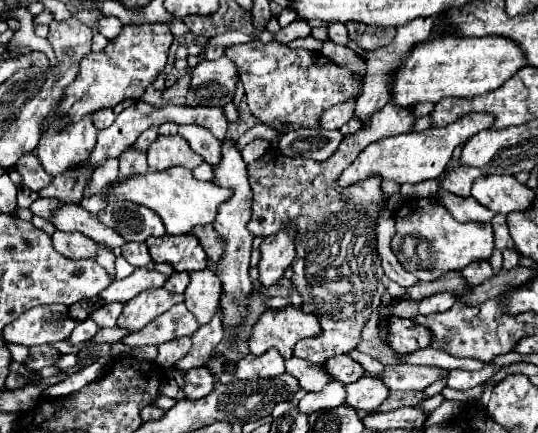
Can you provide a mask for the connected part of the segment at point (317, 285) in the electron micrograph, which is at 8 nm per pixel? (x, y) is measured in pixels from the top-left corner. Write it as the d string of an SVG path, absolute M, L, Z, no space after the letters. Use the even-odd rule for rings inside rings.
M388 102L380 112L370 116L368 126L346 136L338 150L324 162L306 158L288 158L278 148L247 165L248 180L253 194L252 220L258 220L260 236L276 234L296 226L296 258L294 272L302 278L296 284L304 298L302 310L312 312L322 332L314 338L300 340L294 346L294 356L312 364L322 364L326 358L346 354L360 342L360 330L384 296L384 270L376 252L376 216L378 204L386 202L380 192L380 178L358 182L348 188L336 184L340 172L360 154L370 142L406 134L414 124L410 108Z

